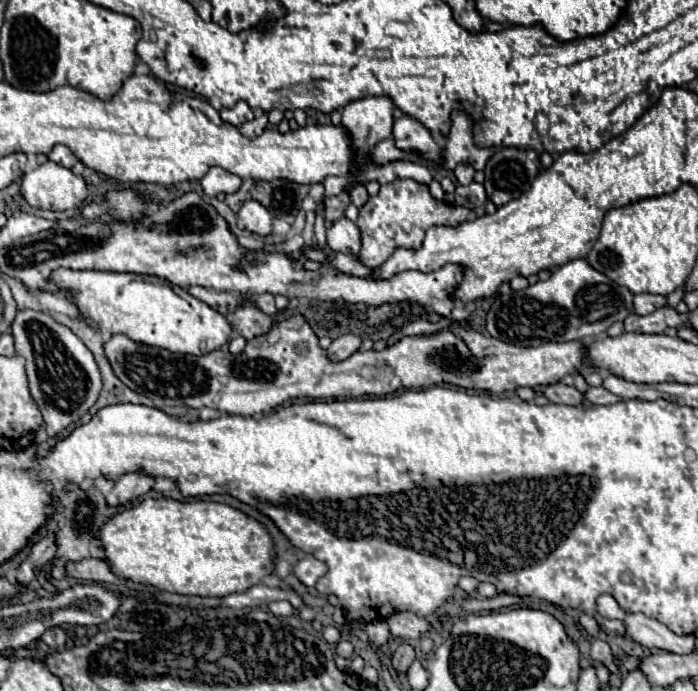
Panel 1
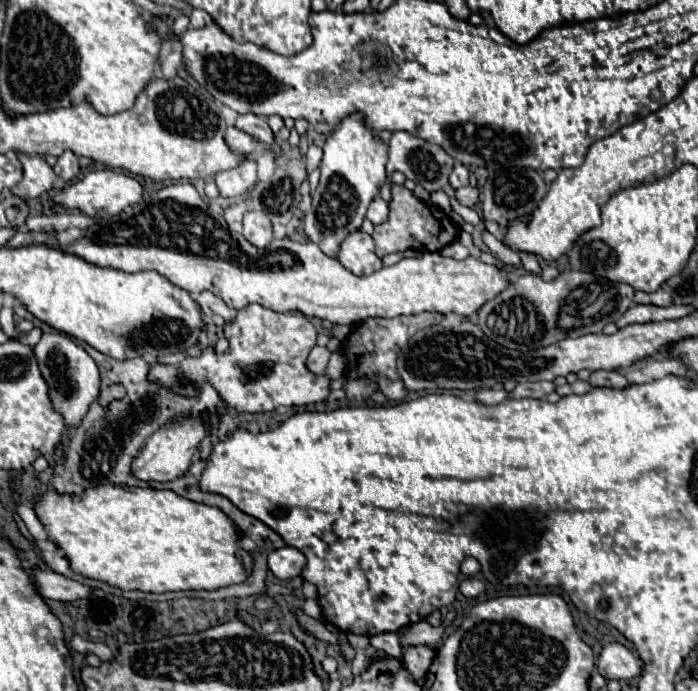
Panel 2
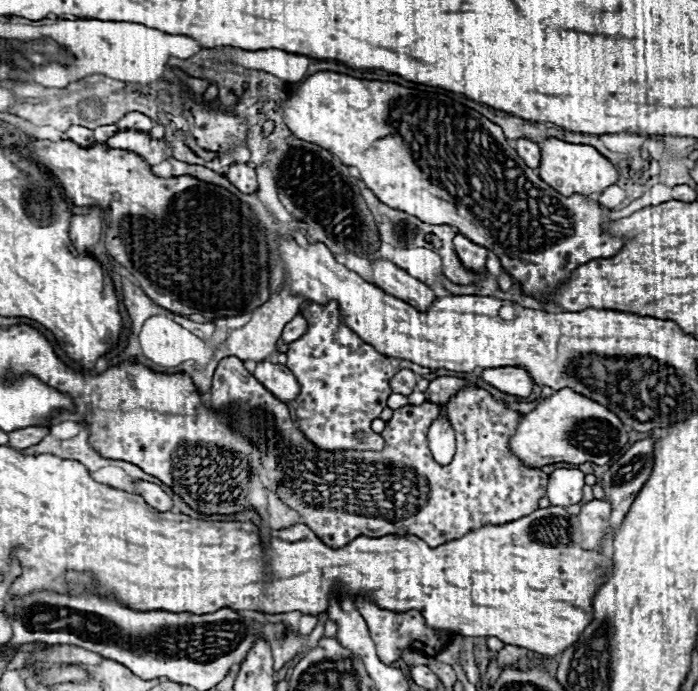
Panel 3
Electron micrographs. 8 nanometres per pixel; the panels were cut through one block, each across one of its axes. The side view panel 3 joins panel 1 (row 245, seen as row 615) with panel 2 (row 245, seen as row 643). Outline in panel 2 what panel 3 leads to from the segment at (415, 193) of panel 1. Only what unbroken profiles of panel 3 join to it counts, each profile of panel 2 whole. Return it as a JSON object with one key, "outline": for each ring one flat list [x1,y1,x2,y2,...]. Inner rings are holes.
{"outline":[[392,182,392,198,388,206,390,206,388,220,382,224,376,224,372,232,374,252,378,254,378,258,392,252,406,252,408,248,420,250,420,252,426,252,426,250,440,252,444,246,452,244,458,238,458,226,448,216,444,216,440,208,436,208,434,204,426,206,426,202,418,200,414,192,402,184],[444,232,446,232,446,244,444,244]]}

